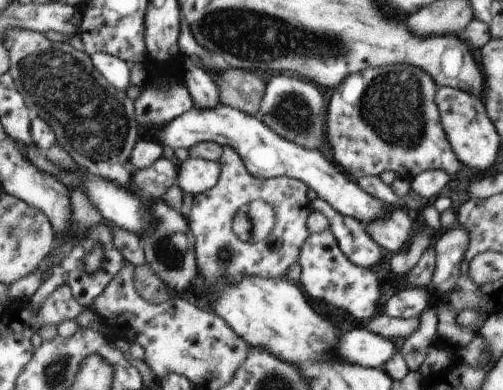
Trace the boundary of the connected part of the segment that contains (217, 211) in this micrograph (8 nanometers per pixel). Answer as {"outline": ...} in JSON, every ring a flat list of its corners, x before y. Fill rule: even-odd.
{"outline":[[222,146,222,154,217,163,221,165,217,183,201,195,193,196,186,218,197,242,197,263,199,274,202,274,203,288,214,284,219,278,228,282,238,282,244,276,286,279,288,267,297,262,302,243,310,236,306,225,310,210,304,196,306,186,302,181,284,175,260,180,248,171,241,156,230,146],[253,200,262,200,272,208,273,225,266,238,247,243,232,233,231,224,236,210],[220,248,228,248,226,258,220,256]]}

